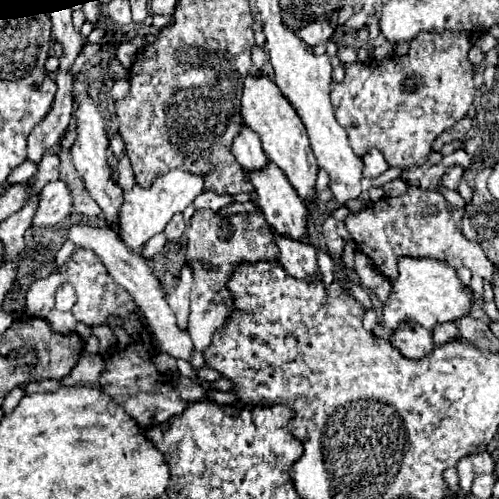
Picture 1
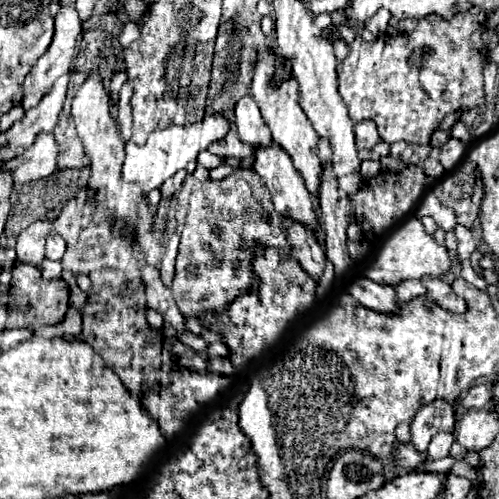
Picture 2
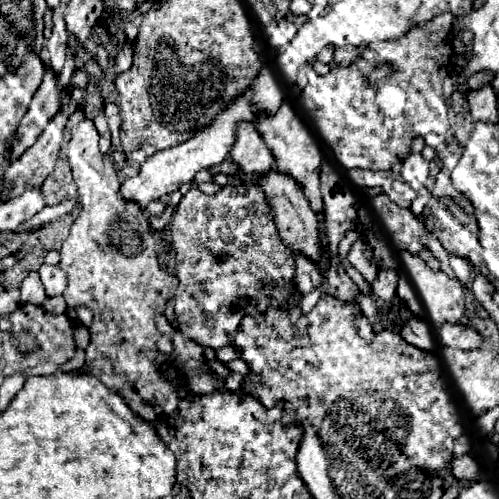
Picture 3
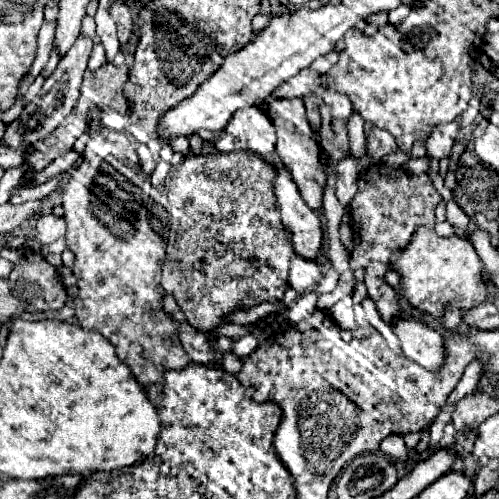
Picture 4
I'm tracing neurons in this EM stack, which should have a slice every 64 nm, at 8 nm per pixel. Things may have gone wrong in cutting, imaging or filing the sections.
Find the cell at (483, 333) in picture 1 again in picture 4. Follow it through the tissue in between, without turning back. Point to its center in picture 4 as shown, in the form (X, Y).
(485, 317)

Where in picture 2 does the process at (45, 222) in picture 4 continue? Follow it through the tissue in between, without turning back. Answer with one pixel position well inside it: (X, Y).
(55, 245)

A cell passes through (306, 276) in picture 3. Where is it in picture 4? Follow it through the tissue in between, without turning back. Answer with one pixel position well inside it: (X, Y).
(305, 275)

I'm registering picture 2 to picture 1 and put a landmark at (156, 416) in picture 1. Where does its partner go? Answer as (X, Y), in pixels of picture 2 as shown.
(141, 377)

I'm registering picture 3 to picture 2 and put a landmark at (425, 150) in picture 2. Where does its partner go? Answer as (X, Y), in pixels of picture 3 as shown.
(388, 171)

